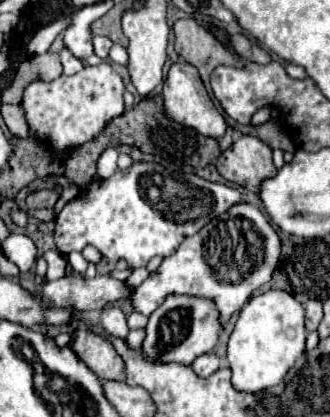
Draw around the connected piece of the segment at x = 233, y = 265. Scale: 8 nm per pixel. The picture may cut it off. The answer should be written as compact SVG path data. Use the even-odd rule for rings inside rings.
M241 202L223 216L211 220L197 234L183 240L175 254L163 258L157 272L135 288L131 304L137 312L149 316L169 294L203 296L217 304L221 322L225 324L235 310L241 310L251 292L265 286L279 262L281 242L273 226L253 204Z

